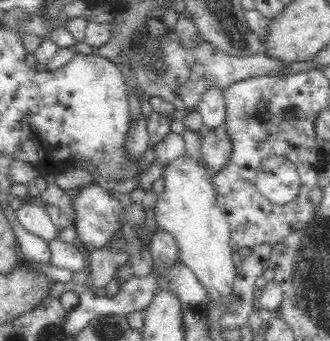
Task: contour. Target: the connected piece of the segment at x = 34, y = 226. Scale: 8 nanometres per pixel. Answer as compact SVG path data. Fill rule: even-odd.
M28 200L17 210L16 220L29 234L45 241L57 237L58 230L47 211L47 204Z

